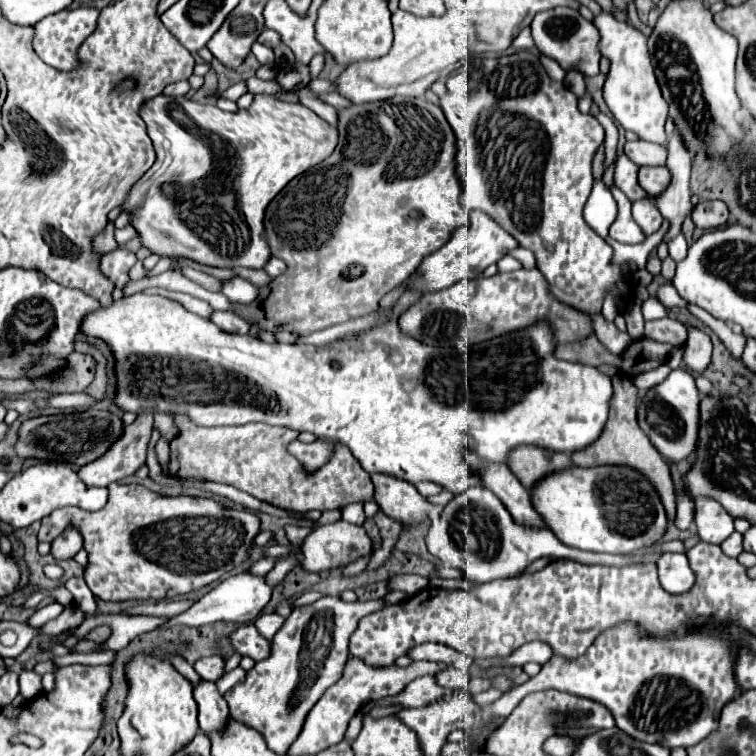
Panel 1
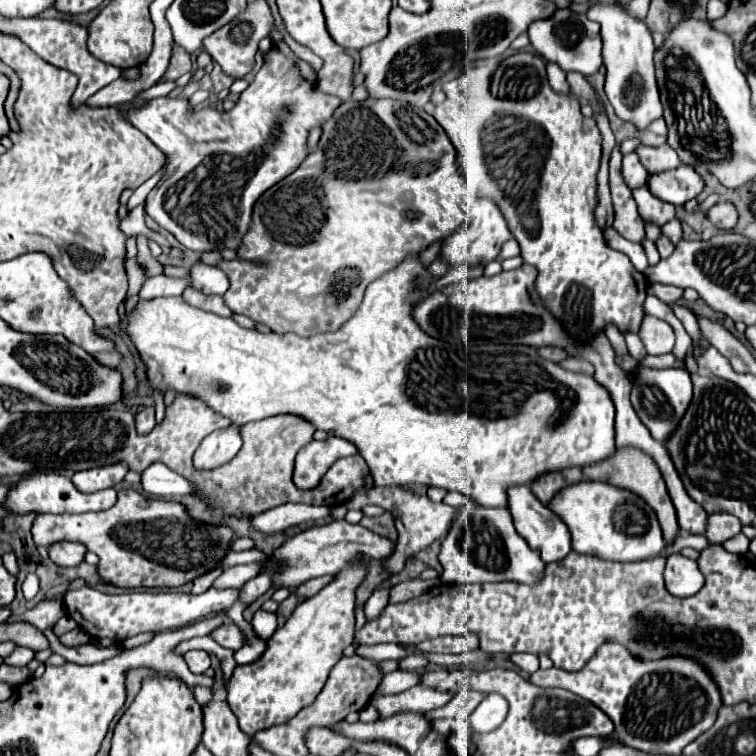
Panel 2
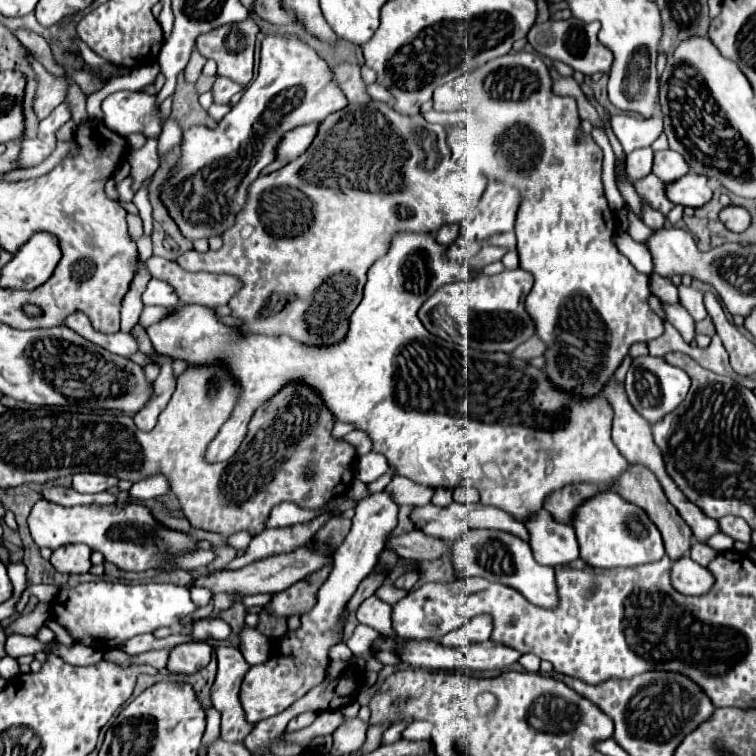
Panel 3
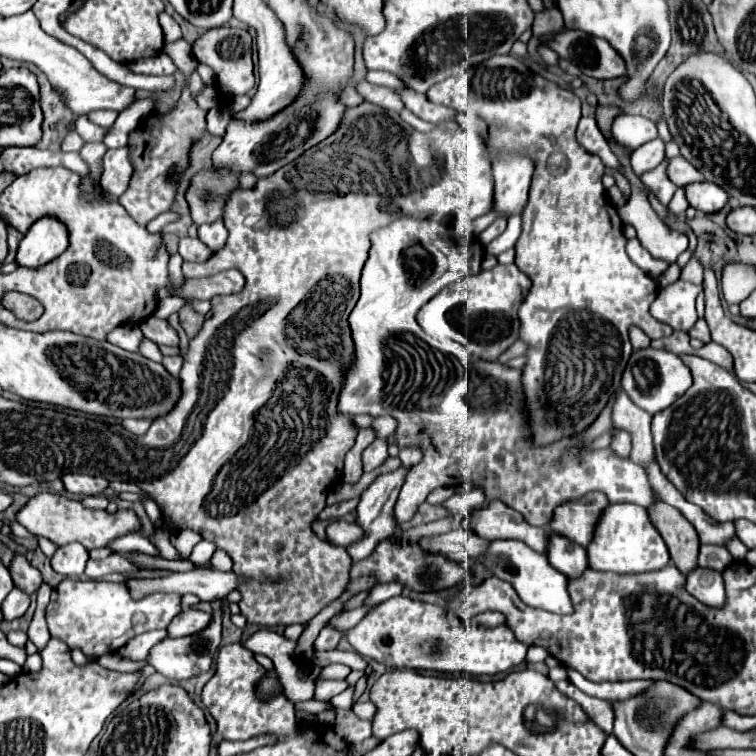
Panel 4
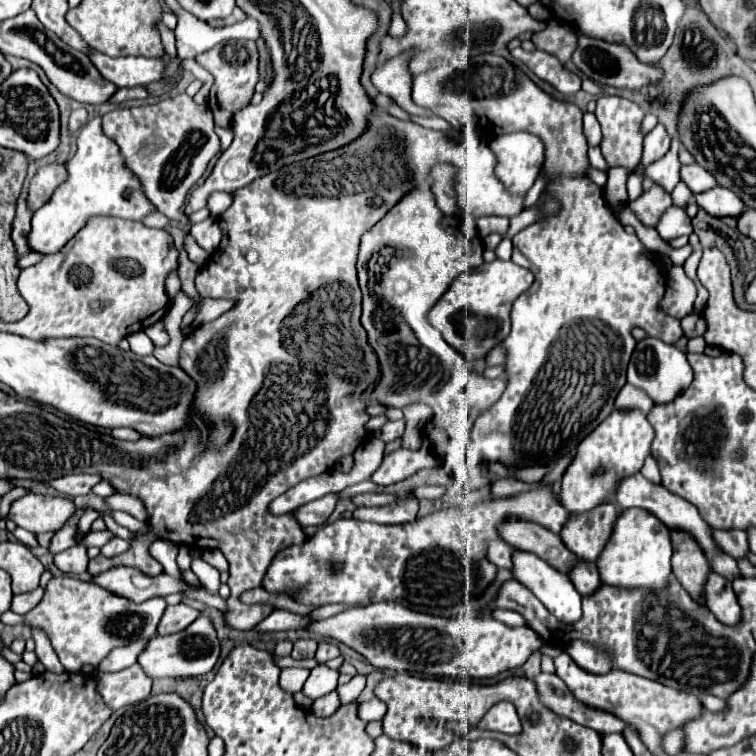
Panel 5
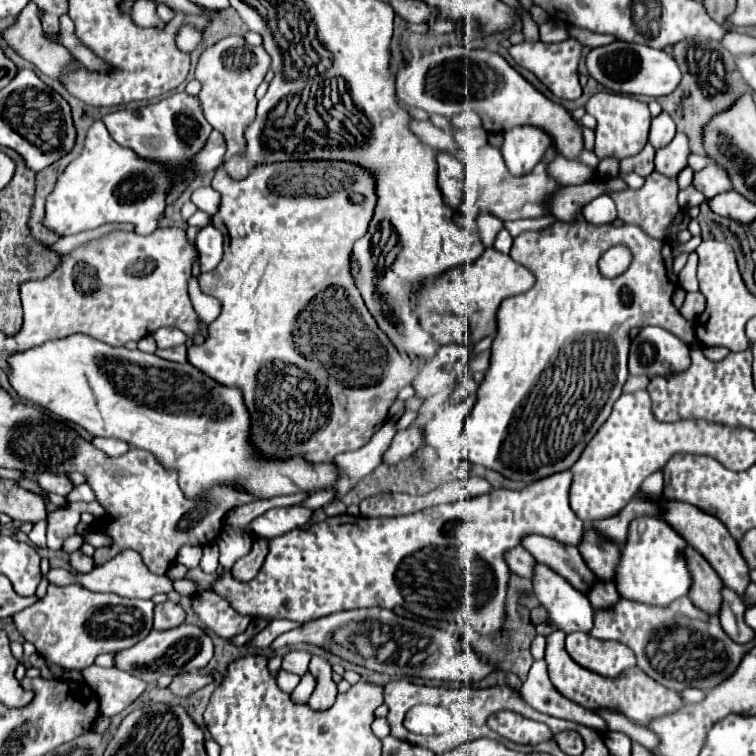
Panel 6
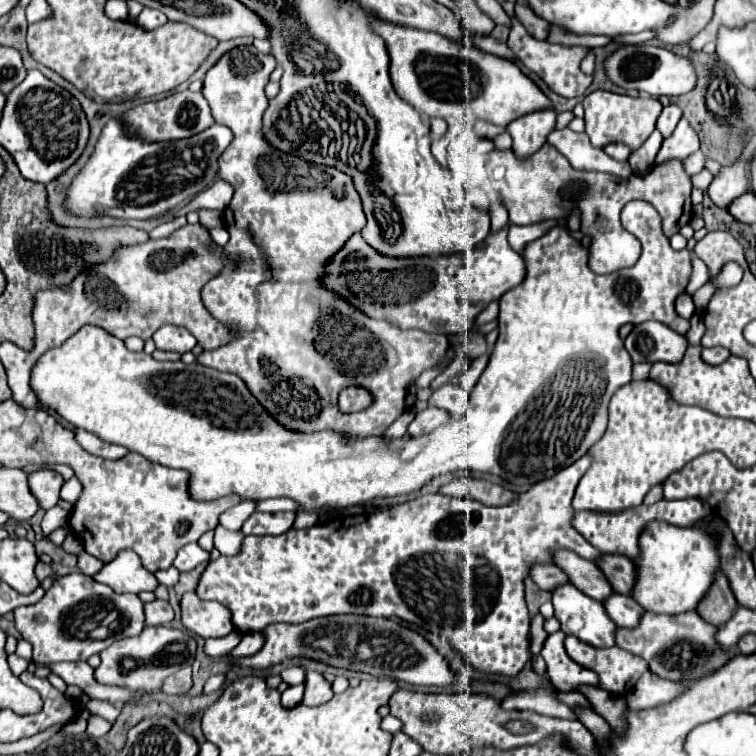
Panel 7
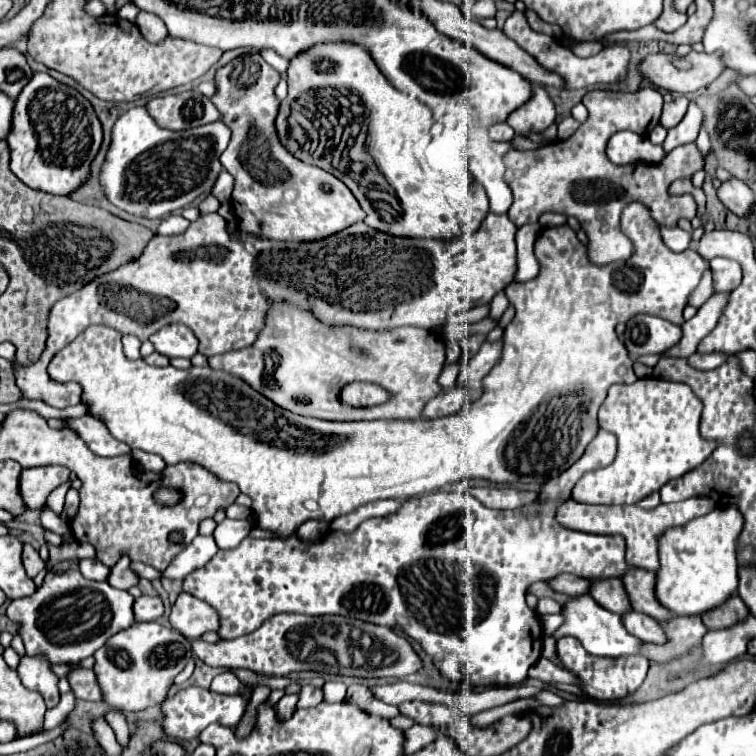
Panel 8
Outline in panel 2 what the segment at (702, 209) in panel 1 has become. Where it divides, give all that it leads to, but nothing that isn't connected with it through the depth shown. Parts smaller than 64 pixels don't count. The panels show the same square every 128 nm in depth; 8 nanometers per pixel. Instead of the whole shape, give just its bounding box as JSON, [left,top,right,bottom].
[706,202,738,230]

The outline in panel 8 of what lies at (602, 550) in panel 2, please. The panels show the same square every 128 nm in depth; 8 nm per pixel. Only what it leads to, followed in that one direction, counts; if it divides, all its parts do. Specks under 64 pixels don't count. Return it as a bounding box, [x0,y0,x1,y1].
[656,506,744,616]

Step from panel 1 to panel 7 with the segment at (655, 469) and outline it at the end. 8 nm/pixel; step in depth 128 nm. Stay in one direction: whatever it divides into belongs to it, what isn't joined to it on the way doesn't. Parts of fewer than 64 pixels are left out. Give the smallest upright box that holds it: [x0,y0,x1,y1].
[696,574,738,626]

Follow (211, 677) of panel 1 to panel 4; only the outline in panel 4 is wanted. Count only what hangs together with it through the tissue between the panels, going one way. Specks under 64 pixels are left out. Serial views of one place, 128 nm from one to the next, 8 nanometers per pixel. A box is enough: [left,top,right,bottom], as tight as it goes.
[148,600,222,680]

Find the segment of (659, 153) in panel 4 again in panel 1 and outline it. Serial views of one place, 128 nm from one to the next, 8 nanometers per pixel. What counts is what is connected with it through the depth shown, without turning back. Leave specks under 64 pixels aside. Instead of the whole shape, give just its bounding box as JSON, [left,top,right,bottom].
[614,154,646,202]

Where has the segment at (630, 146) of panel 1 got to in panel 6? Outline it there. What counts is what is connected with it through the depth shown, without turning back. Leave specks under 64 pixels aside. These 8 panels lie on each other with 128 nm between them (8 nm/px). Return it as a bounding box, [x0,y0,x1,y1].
[692,164,732,198]

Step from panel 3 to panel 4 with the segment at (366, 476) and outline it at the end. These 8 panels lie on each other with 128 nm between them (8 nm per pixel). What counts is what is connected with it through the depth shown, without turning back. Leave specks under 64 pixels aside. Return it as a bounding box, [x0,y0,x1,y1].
[362,440,388,472]

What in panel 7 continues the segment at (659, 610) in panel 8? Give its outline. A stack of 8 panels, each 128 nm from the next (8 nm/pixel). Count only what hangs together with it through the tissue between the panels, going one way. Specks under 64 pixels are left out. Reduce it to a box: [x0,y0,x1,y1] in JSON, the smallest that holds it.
[596,554,636,594]

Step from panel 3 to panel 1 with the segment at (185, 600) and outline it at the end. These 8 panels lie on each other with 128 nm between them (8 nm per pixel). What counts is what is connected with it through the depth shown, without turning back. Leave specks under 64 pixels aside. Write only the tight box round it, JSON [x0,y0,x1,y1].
[64,574,272,628]

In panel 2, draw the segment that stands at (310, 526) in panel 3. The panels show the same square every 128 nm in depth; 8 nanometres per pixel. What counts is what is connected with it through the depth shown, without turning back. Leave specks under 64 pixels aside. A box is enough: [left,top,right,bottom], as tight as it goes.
[191,567,222,595]

